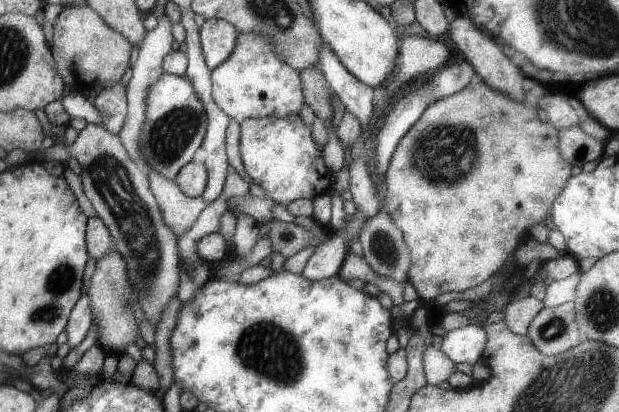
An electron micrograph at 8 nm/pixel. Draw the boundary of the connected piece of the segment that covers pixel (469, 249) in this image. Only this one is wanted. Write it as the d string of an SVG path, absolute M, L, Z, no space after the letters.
M478 75L464 89L432 102L425 112L417 119L417 122L400 139L394 153L392 154L385 180L387 183L387 194L382 198L382 208L388 210L393 217L394 223L402 230L405 242L409 247L411 266L408 274L410 282L419 297L426 301L436 300L436 297L448 291L466 291L475 285L486 281L495 274L512 255L514 251L524 242L524 236L528 234L528 227L537 223L544 223L551 215L554 199L559 196L562 188L568 183L572 176L573 165L562 157L558 149L560 131L550 123L542 123L528 103L513 100L511 97L492 89Z

